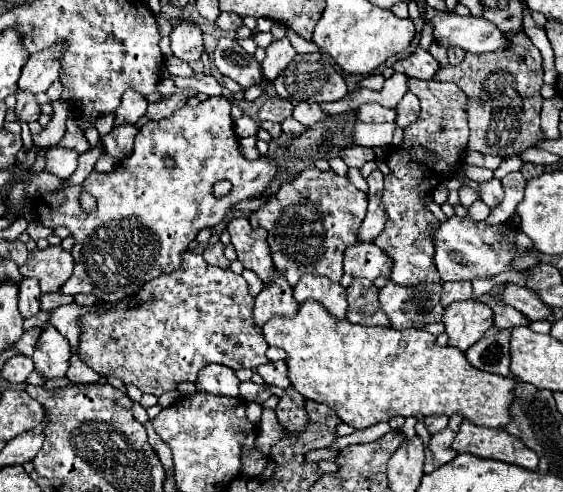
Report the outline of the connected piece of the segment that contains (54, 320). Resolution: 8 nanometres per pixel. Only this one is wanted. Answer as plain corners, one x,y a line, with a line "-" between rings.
71,303
71,305
61,305
61,307
55,307
49,311
49,319
47,323
51,323
61,335
65,335
71,343
71,347
75,349
77,341
79,341
79,327
77,327
77,317
83,315
83,307

